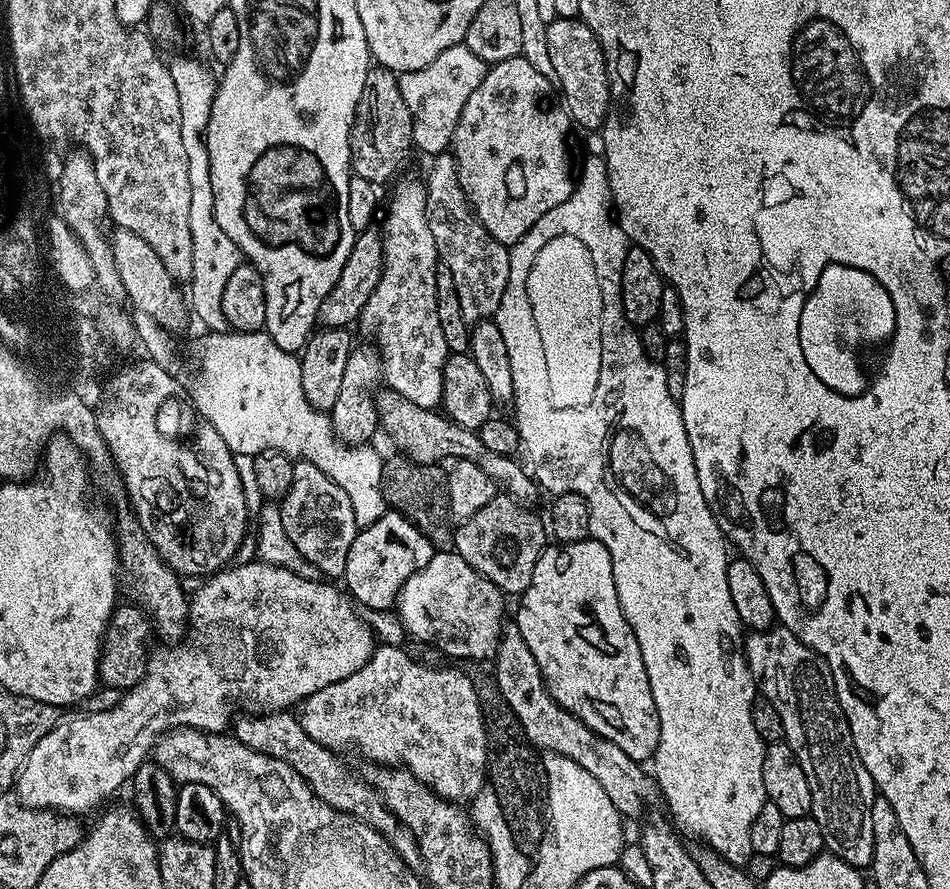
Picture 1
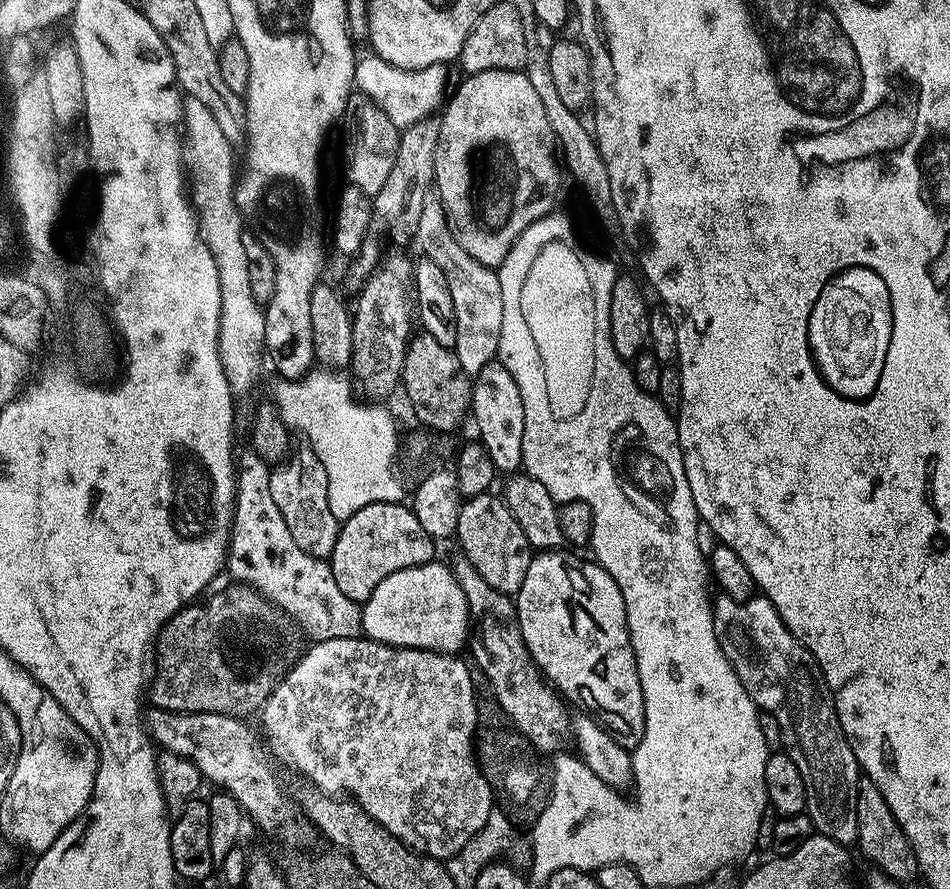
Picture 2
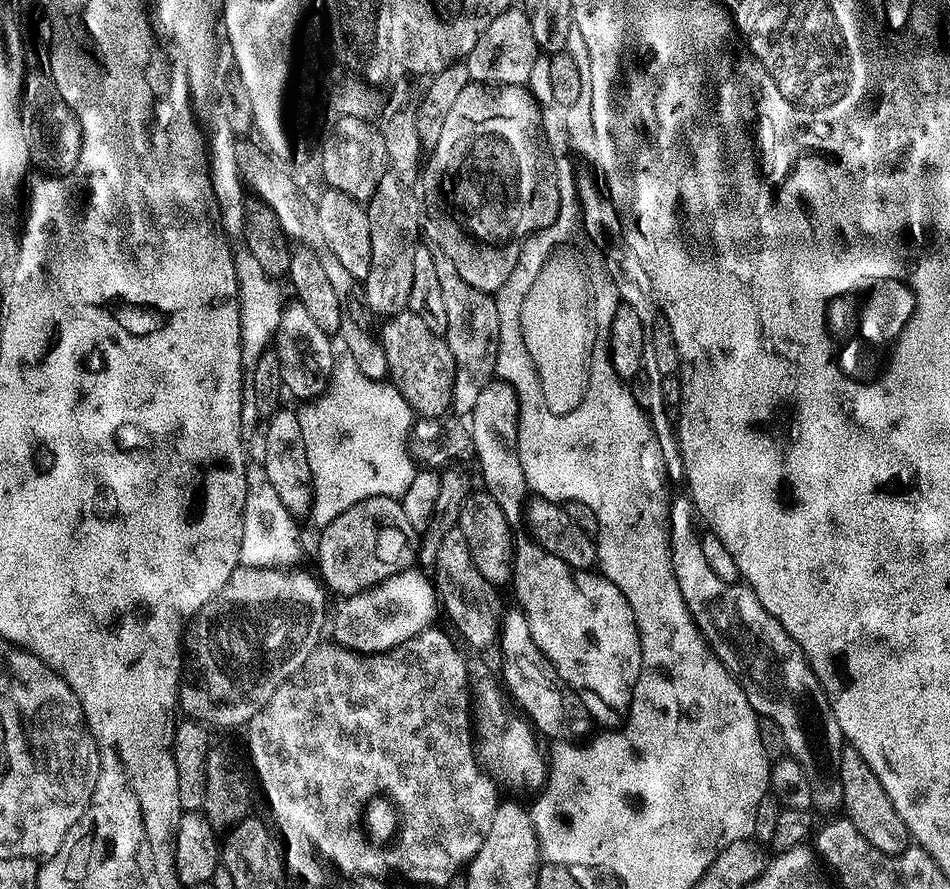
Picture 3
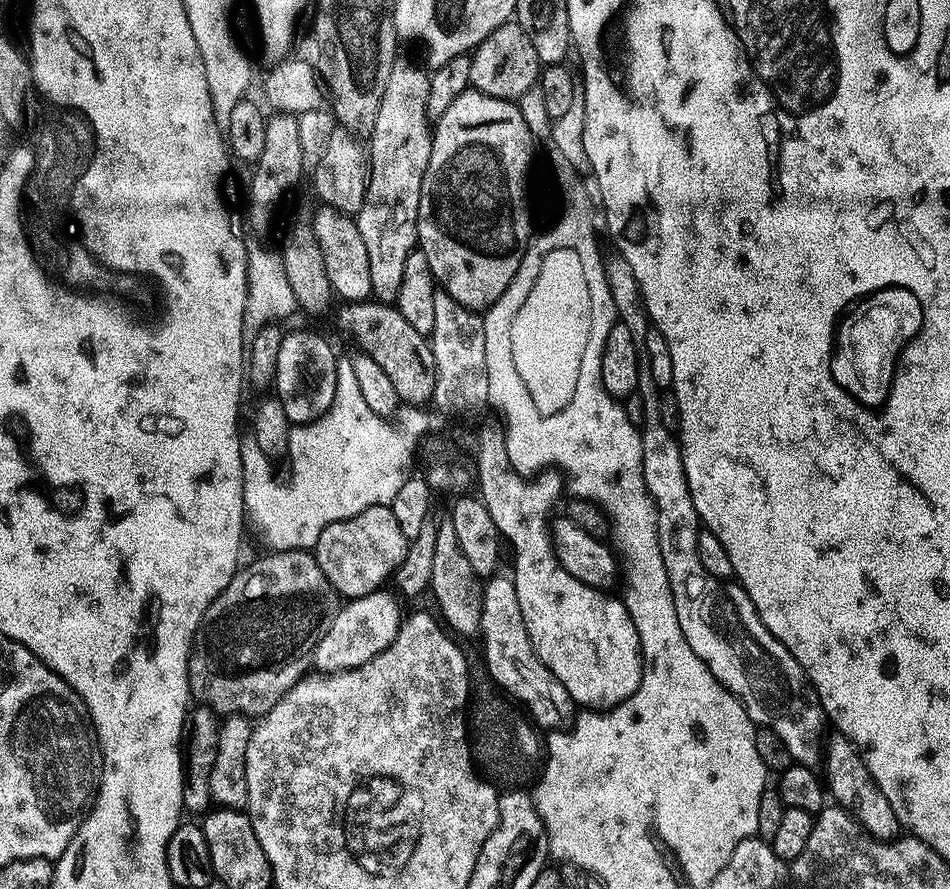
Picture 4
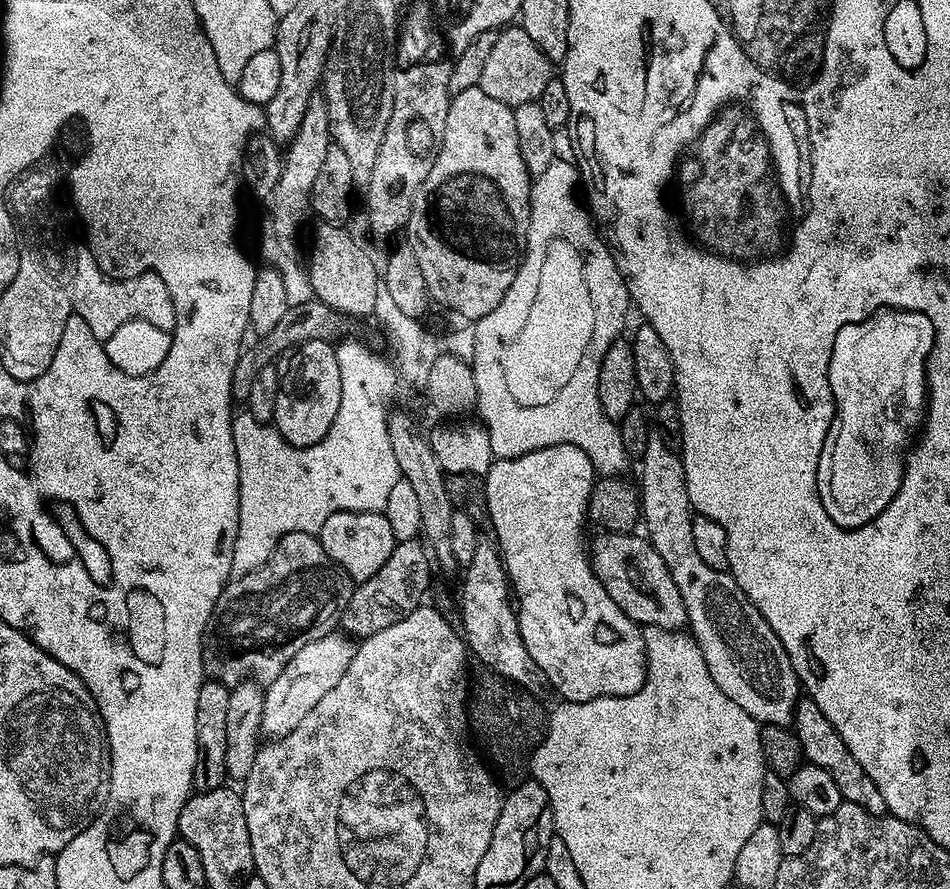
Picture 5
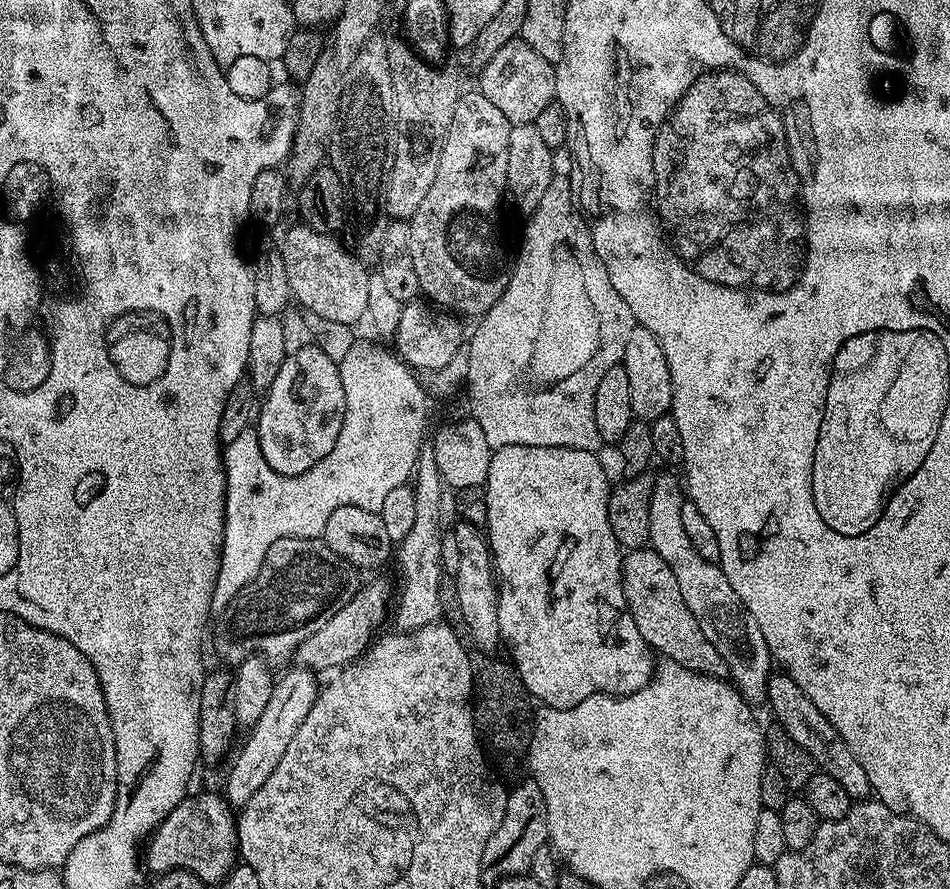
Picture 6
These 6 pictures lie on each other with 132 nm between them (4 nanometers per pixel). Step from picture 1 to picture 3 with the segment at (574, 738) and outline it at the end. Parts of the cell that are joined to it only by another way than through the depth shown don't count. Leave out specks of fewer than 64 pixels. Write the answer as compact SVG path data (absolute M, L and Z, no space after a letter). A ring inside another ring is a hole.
M459 528L450 530L446 538L438 546L438 558L434 565L434 587L442 605L442 612L452 619L454 627L460 631L459 639L469 644L469 649L484 650L497 643L502 625L502 607L500 608L500 592L498 588L482 578L474 562L470 550L467 549L466 539Z

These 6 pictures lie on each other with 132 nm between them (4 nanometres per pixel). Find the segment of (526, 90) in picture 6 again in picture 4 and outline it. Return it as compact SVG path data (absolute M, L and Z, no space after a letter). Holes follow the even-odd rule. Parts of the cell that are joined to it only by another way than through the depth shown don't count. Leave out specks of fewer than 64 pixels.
M515 22L498 26L471 53L470 85L477 92L485 92L494 98L519 101L526 90L537 87L542 65L538 54L534 51L534 42L526 34L526 30Z

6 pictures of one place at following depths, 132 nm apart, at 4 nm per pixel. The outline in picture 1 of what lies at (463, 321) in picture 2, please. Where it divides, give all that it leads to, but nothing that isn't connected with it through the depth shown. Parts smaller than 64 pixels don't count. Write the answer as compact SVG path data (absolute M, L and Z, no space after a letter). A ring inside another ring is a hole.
M451 151L439 152L431 157L426 175L426 218L430 222L430 234L434 234L436 255L439 263L450 270L450 278L454 278L454 290L458 290L458 302L461 304L463 317L468 323L475 324L491 319L502 302L502 294L510 278L510 258L512 257L509 245L498 242L482 226L480 219L468 203L466 194L460 185L456 158Z

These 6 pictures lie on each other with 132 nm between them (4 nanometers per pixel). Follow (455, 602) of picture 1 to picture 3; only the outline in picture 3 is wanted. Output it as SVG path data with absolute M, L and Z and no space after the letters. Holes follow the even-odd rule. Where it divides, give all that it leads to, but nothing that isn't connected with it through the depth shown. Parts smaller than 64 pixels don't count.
M417 570L399 572L397 576L386 578L375 584L367 592L349 596L336 612L336 625L332 632L335 643L341 648L350 648L353 652L371 654L388 652L402 642L414 638L420 632L437 623L438 597L431 579L428 580Z

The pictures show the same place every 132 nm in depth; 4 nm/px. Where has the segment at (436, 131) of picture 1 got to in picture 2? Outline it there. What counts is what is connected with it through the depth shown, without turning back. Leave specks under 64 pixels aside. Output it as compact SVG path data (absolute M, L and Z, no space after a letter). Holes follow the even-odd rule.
M361 55L356 61L355 87L375 101L396 128L403 130L419 120L429 119L433 115L432 111L436 107L437 111L445 103L444 83L448 80L449 70L445 65L435 64L422 70L406 70L386 62L381 56L367 55Z

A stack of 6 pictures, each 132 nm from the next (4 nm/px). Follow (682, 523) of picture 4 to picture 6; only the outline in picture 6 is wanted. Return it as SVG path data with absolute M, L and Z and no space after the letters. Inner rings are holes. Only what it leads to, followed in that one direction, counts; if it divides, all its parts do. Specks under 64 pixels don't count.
M662 474L656 476L654 494L650 494L648 544L658 554L658 558L662 558L662 562L666 562L666 566L670 566L670 570L674 570L674 579L678 581L678 590L682 590L682 598L685 600L686 606L690 606L690 614L694 614L702 634L706 634L706 638L710 638L714 650L718 650L718 654L722 654L724 663L728 665L728 676L736 691L749 702L763 701L768 695L768 677L774 672L772 652L768 648L768 643L758 622L754 622L754 618L746 610L746 606L738 598L738 594L734 594L719 563L702 558L702 554L698 554L698 550L694 550L694 546L690 546L690 538L686 538L686 529L682 527L682 506L686 503L686 492L681 481L677 477L676 480L672 476L662 476Z

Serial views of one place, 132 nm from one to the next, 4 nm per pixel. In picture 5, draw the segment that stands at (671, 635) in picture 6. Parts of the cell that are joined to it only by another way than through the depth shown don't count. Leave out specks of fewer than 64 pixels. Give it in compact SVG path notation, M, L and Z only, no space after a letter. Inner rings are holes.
M604 532L596 534L590 540L590 559L594 574L602 582L606 594L614 598L614 602L635 624L647 626L653 624L671 632L683 629L688 622L686 606L682 596L678 594L678 586L674 586L674 578L670 578L670 570L666 562L662 562L662 554L654 550L654 546L643 535L627 532Z

